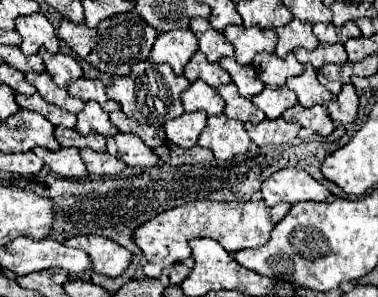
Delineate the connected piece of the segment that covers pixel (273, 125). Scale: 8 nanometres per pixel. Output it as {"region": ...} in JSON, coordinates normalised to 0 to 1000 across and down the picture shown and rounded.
{"region":[[[751,397],[735,404],[698,404],[688,418],[646,418],[661,471],[677,492],[704,492],[704,485],[762,485],[772,478],[788,444],[794,424],[778,411],[757,411]]]}

